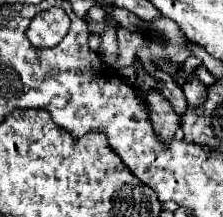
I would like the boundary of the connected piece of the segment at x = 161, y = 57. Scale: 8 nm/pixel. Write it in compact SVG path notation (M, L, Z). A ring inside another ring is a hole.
M161 16L159 20L153 22L153 30L161 32L163 36L169 38L167 46L161 48L155 40L153 40L153 46L151 48L141 48L137 52L137 58L141 58L143 66L147 72L151 72L151 64L157 64L161 66L165 72L173 74L177 66L181 66L191 54L189 50L185 48L185 36L183 32L179 30L179 26L175 26L175 22L171 22L169 18Z

